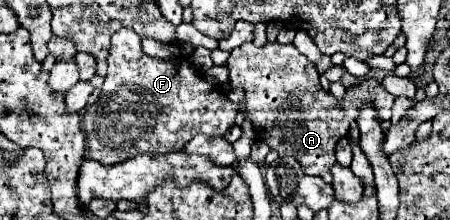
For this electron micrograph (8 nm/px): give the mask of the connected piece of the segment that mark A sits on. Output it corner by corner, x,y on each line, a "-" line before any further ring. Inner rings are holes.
267,42
265,46
243,44
235,48
227,60
229,68
229,84
243,88
243,102
239,102
239,110
245,118
251,120
257,140
265,142
271,150
275,150
281,158
293,156
299,160
305,174
331,174
331,166
335,166
335,148
339,140
347,138
351,124
359,116
363,104
371,102
379,120
391,120
391,106
395,96
389,94
375,78
363,78
347,88
341,104
333,94
325,92
319,84
319,72
315,64
311,64
293,44
-
303,82
303,90
321,90
315,104
307,110
303,108
275,108
273,90
299,90

